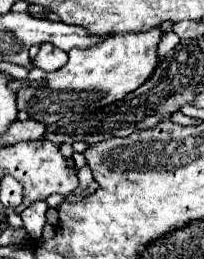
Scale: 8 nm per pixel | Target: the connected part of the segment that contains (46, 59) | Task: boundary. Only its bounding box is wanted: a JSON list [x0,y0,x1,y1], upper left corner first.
[31,43,67,71]

